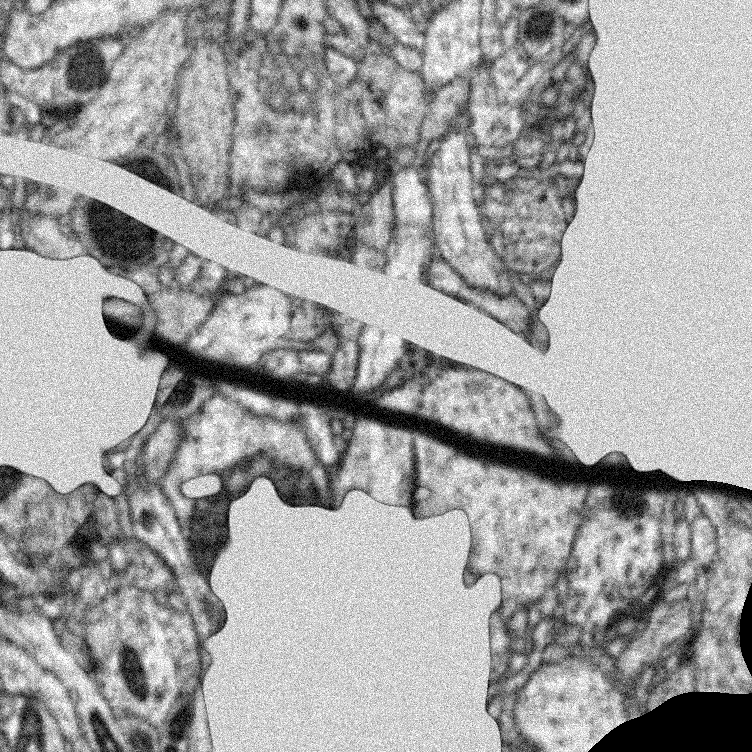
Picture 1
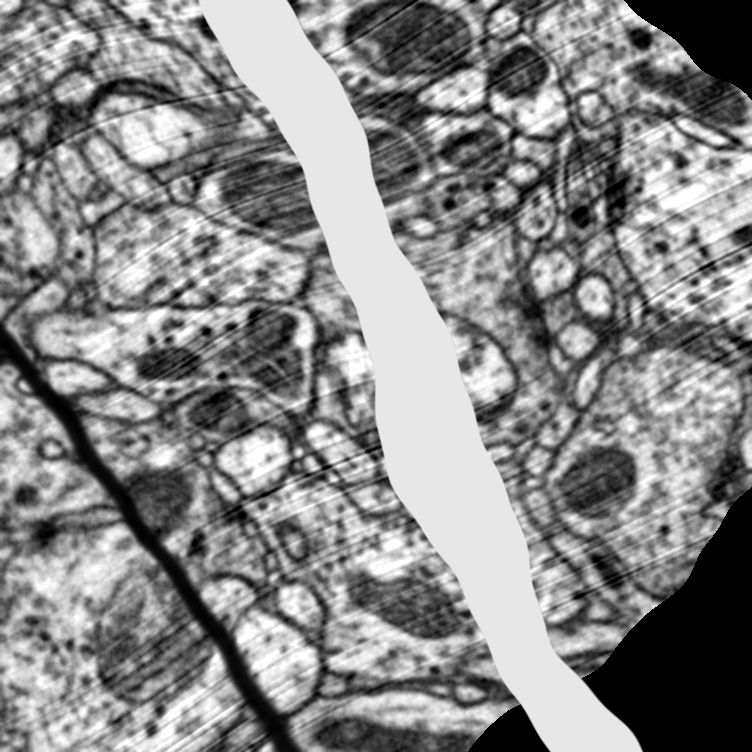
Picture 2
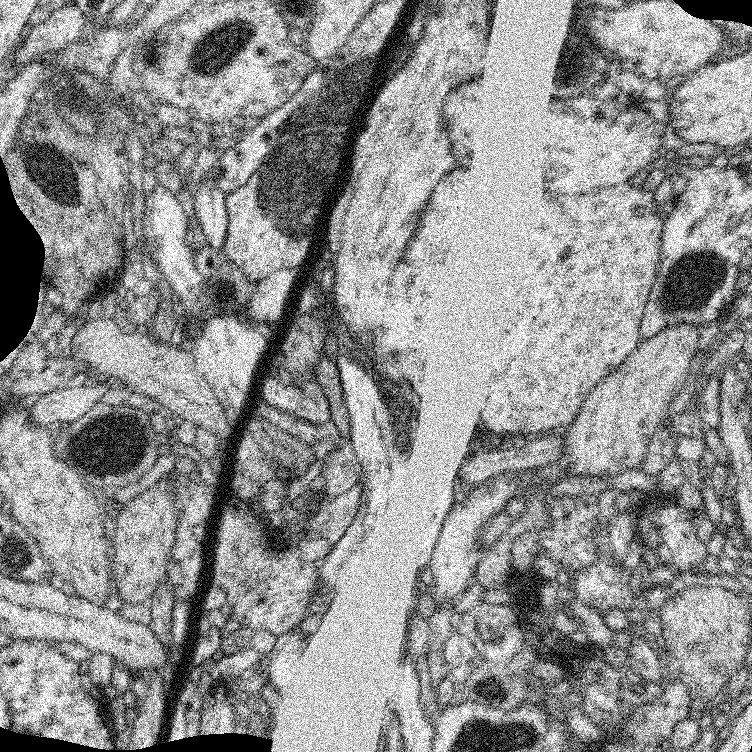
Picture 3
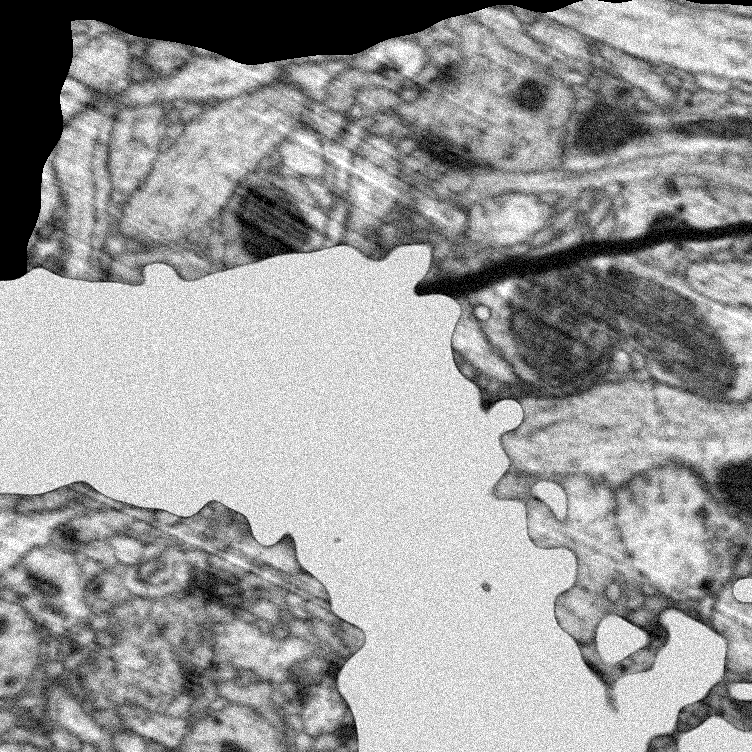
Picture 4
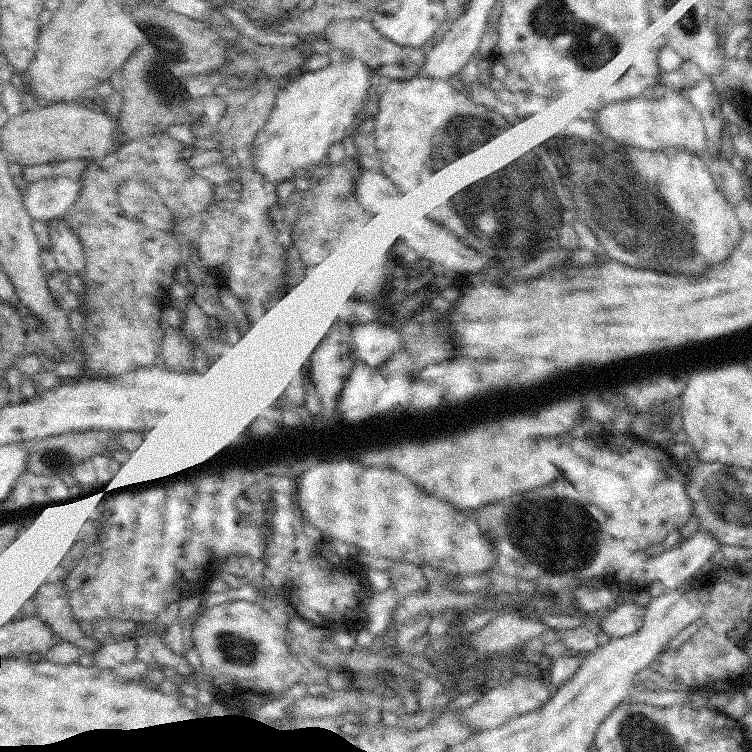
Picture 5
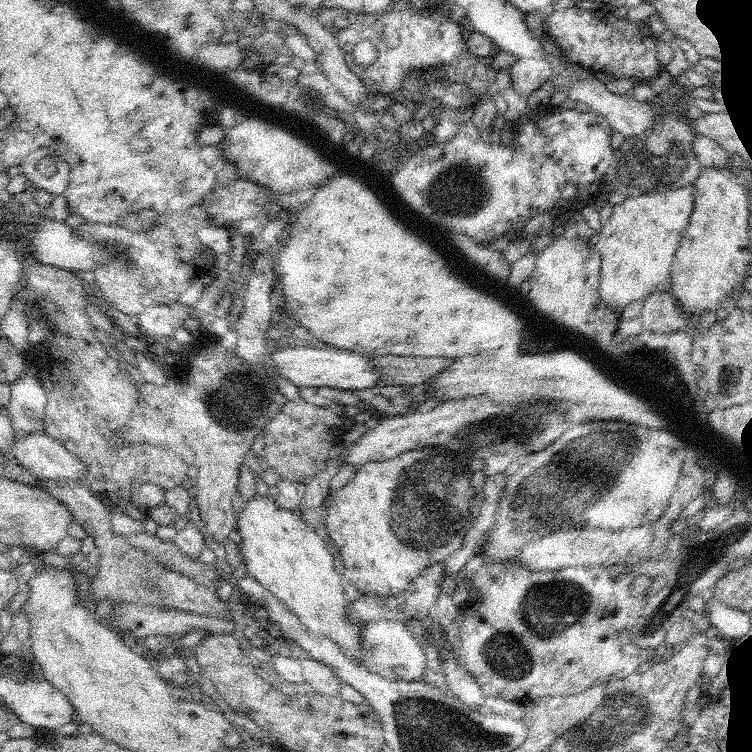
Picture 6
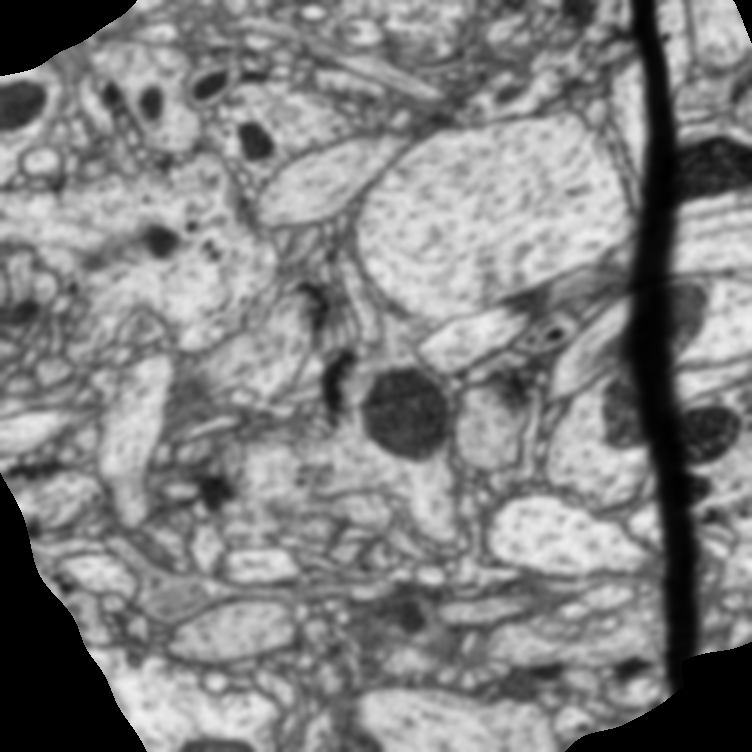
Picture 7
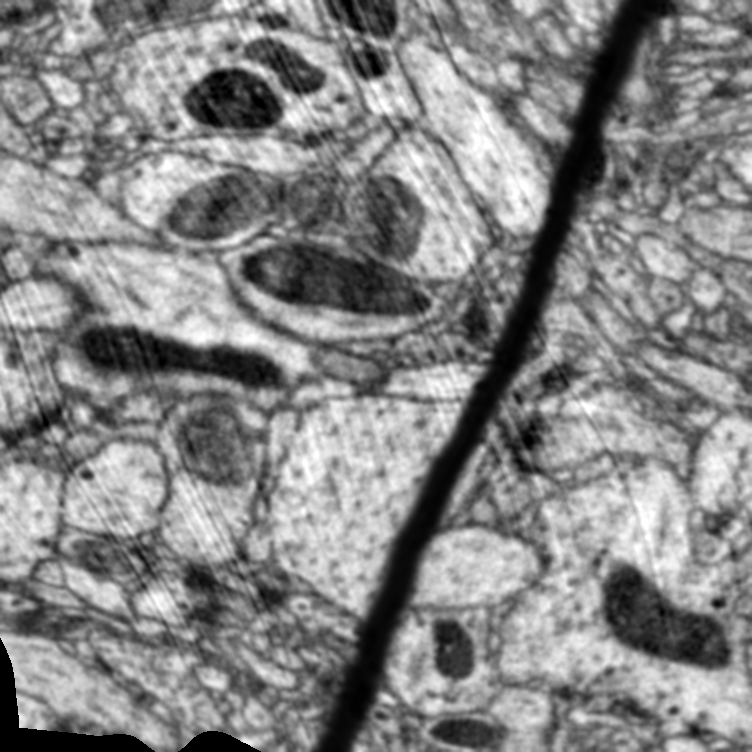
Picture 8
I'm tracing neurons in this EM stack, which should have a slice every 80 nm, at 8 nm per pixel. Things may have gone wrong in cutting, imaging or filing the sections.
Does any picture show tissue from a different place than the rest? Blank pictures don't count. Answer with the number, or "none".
2

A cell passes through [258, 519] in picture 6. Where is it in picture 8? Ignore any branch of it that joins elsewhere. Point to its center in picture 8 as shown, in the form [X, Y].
[494, 160]

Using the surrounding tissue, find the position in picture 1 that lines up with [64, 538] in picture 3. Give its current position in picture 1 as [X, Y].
[130, 87]

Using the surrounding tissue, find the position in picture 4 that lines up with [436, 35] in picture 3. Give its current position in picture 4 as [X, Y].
[737, 424]

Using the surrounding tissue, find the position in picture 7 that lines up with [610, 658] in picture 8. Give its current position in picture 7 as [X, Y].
[148, 205]

